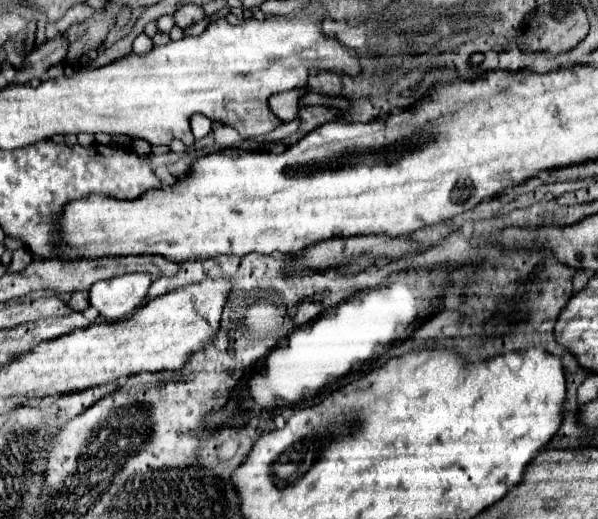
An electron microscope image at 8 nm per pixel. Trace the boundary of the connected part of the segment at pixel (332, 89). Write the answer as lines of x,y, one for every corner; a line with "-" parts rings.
312,74
308,92
320,92
328,96
342,96
342,80
336,74

